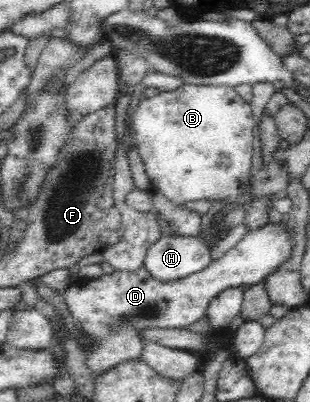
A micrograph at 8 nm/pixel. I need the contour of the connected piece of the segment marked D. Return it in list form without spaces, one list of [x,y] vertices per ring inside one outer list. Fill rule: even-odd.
[[[285,219],[265,222],[220,259],[211,262],[205,269],[177,281],[155,281],[144,267],[137,271],[115,271],[95,279],[80,277],[64,289],[64,298],[69,312],[83,332],[91,347],[83,347],[88,353],[88,366],[95,378],[112,365],[139,358],[143,339],[138,333],[143,328],[179,329],[207,315],[209,303],[228,287],[255,285],[264,282],[269,274],[283,267],[293,253],[294,233]]]

